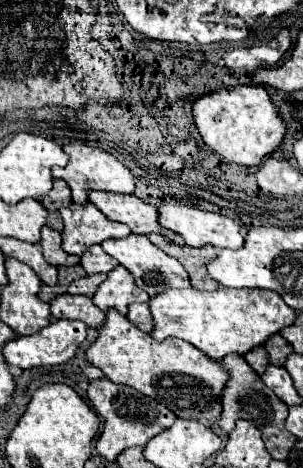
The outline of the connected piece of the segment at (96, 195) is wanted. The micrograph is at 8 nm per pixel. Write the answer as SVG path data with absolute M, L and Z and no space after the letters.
M90 190L90 202L96 204L100 212L104 212L110 220L126 224L134 234L162 234L172 242L184 244L178 234L166 230L158 224L158 210L134 194L106 194L102 190Z

